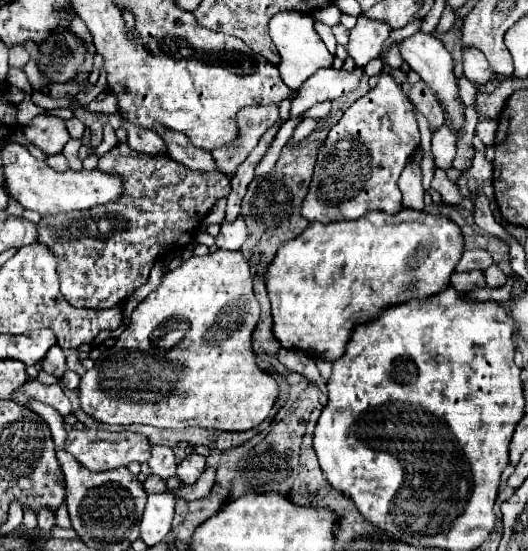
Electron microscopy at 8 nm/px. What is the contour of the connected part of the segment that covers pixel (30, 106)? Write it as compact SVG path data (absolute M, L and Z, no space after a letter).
M24 99L22 103L18 103L16 111L18 111L18 125L22 125L22 127L24 127L24 125L28 125L36 115L46 113L42 107L34 105L30 99Z

